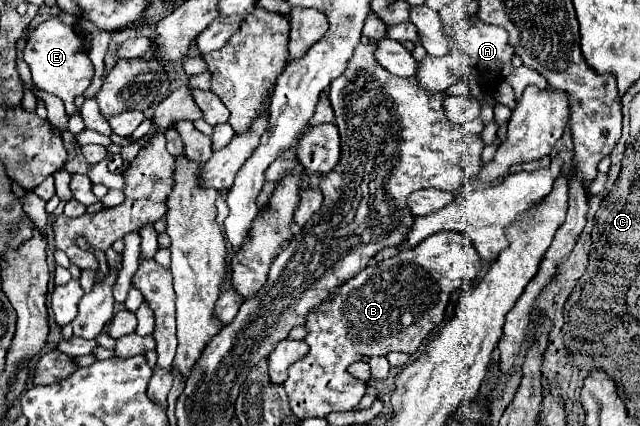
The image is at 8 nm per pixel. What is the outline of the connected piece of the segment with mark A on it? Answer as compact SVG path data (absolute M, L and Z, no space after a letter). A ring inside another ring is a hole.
M473 16L463 26L457 26L457 38L455 38L455 42L451 42L449 56L443 56L443 58L425 56L425 60L419 62L415 78L417 78L419 86L429 90L429 92L445 92L457 80L463 80L466 83L466 75L470 75L476 80L479 79L479 84L481 84L481 78L493 80L494 76L497 75L499 78L505 78L511 84L511 88L515 92L515 100L519 100L523 90L531 84L537 88L547 88L547 80L539 72L533 72L531 68L525 68L525 66L513 68L512 57L513 48L509 46L505 28L489 26L481 20L477 20L477 16ZM471 24L475 24L475 26L471 26Z

